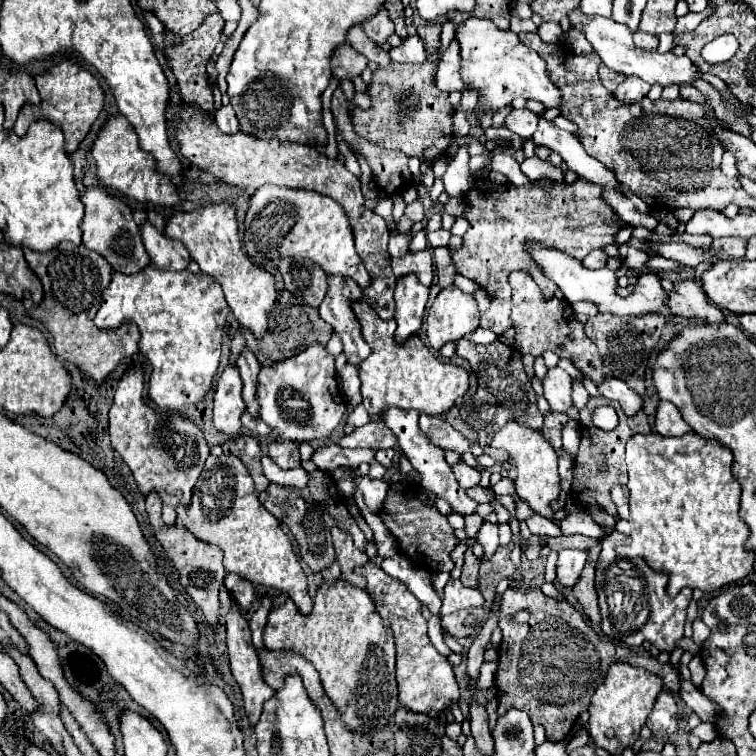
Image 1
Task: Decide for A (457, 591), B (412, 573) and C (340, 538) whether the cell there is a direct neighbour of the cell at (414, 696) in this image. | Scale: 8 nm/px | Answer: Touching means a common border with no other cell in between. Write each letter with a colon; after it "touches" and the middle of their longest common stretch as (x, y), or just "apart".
A: apart
B: touches (401, 582)
C: touches (362, 575)

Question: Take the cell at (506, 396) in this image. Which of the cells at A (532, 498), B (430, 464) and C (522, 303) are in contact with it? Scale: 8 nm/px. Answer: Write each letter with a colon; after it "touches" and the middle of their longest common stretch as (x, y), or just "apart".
A: touches (518, 423)
B: apart
C: touches (517, 349)

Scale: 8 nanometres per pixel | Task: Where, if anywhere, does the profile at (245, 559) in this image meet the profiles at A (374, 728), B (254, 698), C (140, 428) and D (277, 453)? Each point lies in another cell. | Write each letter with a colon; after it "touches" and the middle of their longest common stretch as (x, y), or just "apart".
A: touches (298, 610)
B: apart
C: touches (197, 481)
D: apart

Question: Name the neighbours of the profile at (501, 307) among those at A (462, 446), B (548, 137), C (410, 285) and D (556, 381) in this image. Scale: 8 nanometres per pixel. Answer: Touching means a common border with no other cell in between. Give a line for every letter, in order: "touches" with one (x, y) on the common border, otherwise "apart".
A: apart
B: touches (591, 183)
C: apart
D: apart

